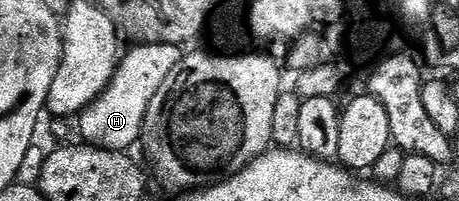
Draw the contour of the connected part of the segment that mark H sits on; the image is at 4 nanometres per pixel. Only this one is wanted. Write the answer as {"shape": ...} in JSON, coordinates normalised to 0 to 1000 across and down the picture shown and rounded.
{"shape":[[[370,214],[301,219],[277,274],[272,264],[237,428],[172,572],[176,692],[235,751],[281,751],[283,726],[307,692],[322,527],[366,373],[390,323],[399,274],[394,224]]]}

